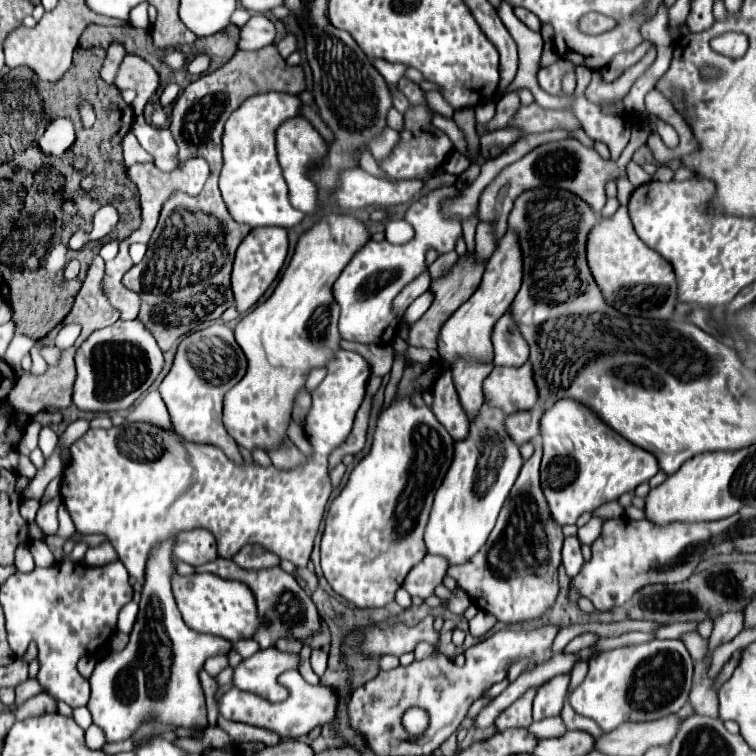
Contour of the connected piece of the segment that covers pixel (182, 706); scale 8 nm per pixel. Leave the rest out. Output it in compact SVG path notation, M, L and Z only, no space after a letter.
M176 535L168 537L168 541L160 541L148 555L140 611L130 641L124 651L100 661L90 677L90 701L86 707L92 713L94 725L106 733L108 743L130 739L144 721L194 729L192 737L196 739L200 739L208 727L198 673L208 657L226 655L232 649L232 643L222 637L200 635L182 621L172 595L172 575L176 573L172 555L174 543Z

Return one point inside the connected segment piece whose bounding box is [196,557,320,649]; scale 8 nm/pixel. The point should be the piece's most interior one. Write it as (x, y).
(285, 610)

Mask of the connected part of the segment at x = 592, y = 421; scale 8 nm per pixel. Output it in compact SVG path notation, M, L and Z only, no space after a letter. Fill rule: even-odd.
M560 399L544 411L540 437L544 445L540 467L542 491L558 525L576 523L582 513L634 491L658 473L652 453L618 435L592 409L574 399Z

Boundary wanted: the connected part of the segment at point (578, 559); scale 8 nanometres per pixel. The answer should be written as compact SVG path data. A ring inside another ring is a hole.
M576 535L564 539L562 547L562 565L570 577L576 577L578 571L582 569L582 553L580 553L580 541Z

